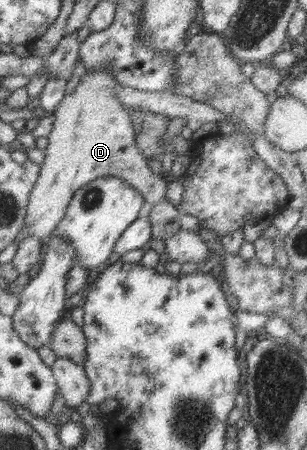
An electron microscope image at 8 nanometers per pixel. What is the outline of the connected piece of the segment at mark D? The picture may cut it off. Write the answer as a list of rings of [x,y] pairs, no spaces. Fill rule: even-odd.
[[[89,71],[83,75],[78,87],[65,96],[53,112],[54,123],[52,123],[51,133],[47,136],[48,147],[45,151],[45,159],[41,164],[34,189],[30,192],[26,209],[24,229],[28,235],[39,237],[41,241],[47,241],[66,215],[66,209],[70,205],[74,192],[90,181],[107,175],[120,177],[132,185],[152,207],[158,202],[168,202],[165,198],[166,180],[162,175],[154,174],[148,168],[148,160],[140,154],[138,146],[136,146],[136,135],[131,124],[131,115],[120,105],[118,97],[116,97],[116,85],[118,85],[116,81],[106,71]]]

